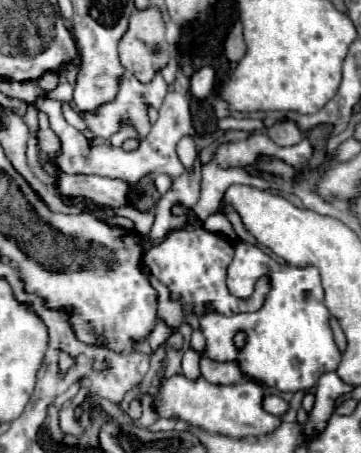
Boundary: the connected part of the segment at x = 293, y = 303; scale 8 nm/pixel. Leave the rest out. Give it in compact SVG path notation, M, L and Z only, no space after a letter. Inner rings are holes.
M238 242L236 256L228 268L228 290L234 296L248 298L260 276L270 278L270 292L260 310L236 316L210 312L200 318L200 330L206 334L204 356L210 356L216 362L238 362L240 370L250 380L272 386L280 392L310 390L324 372L332 372L340 364L340 352L328 324L330 314L324 306L324 290L318 270L314 266L296 268L290 264L278 264L260 248ZM238 332L246 332L244 348L234 344Z

